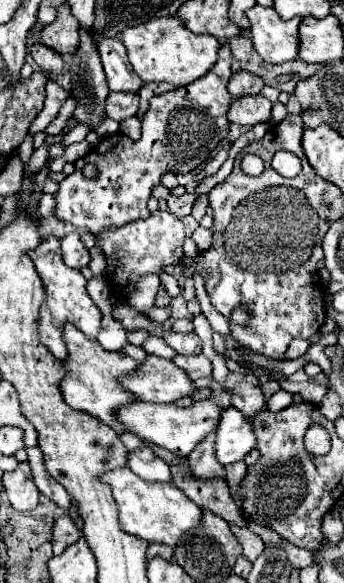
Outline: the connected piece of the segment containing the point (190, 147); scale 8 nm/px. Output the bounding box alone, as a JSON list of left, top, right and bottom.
[55,44,231,234]

